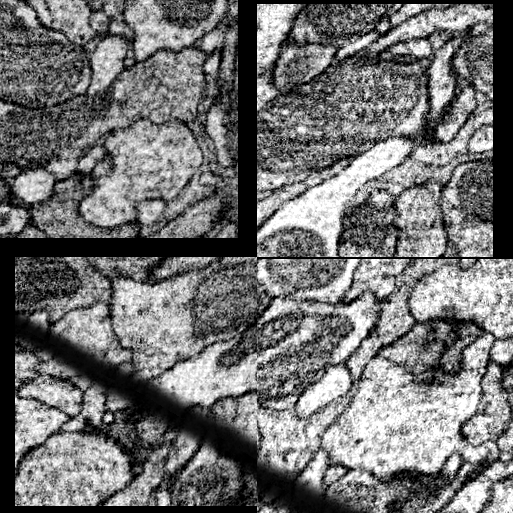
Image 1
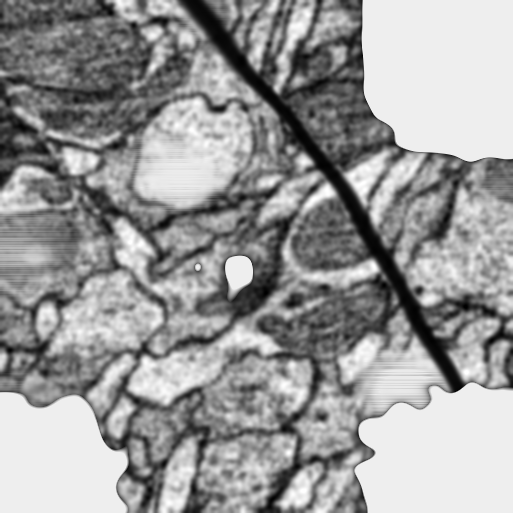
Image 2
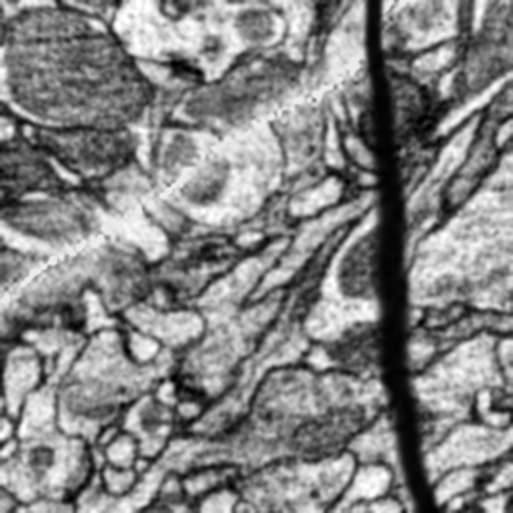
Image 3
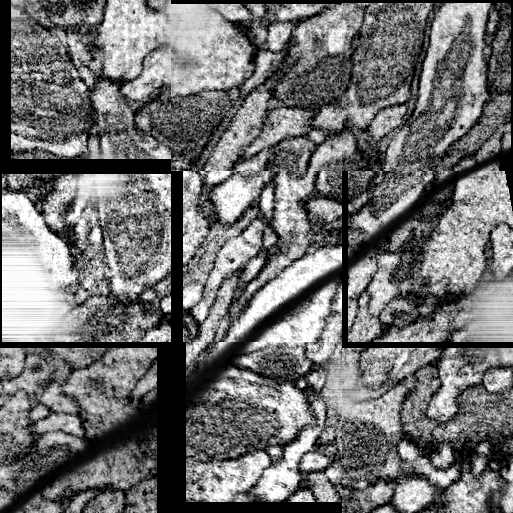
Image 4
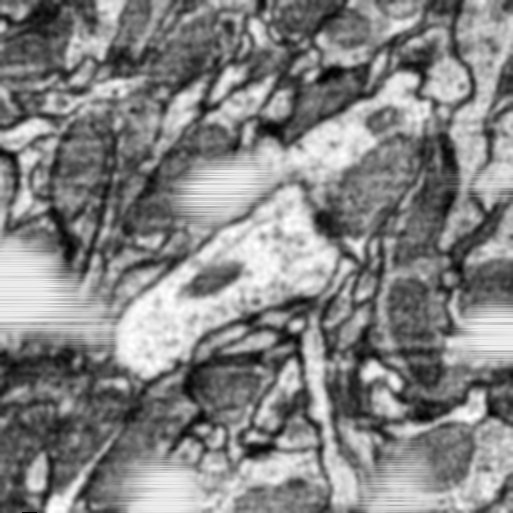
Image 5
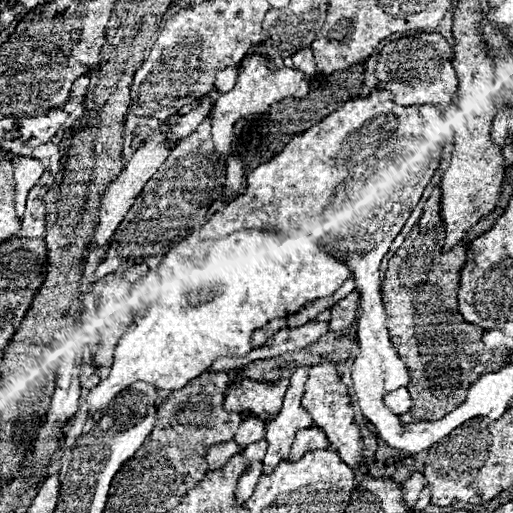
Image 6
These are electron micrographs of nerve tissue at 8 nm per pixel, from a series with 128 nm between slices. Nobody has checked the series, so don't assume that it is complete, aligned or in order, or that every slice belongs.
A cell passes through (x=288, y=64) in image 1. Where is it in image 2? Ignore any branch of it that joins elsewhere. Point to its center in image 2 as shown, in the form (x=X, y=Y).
(x=329, y=60)

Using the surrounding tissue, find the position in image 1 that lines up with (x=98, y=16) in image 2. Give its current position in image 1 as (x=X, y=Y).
(x=42, y=24)

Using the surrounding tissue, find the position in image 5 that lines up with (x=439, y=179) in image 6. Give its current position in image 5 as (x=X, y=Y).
(x=427, y=182)

